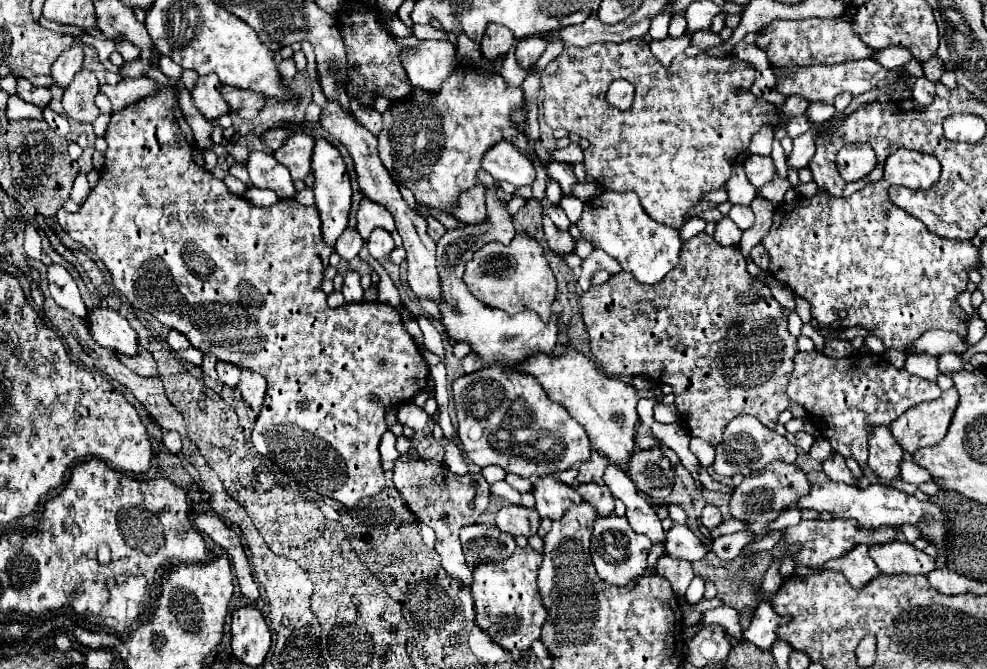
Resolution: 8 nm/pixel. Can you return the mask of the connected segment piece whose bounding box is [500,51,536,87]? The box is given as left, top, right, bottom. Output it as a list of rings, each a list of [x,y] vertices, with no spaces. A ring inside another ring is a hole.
[[[510,51],[510,53],[506,55],[506,59],[504,59],[504,63],[502,63],[500,75],[504,77],[506,85],[510,85],[510,87],[522,87],[522,81],[524,81],[530,73],[534,73],[534,71],[536,71],[536,65],[532,65],[532,67],[528,67],[528,69],[522,69],[522,67],[516,63],[514,53]]]

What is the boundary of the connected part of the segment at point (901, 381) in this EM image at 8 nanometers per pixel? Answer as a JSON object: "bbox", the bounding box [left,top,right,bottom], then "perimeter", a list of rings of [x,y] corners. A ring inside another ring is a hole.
{"bbox":[788,351,942,467],"perimeter":[[[818,351],[798,353],[794,357],[794,371],[790,373],[790,383],[788,383],[788,397],[800,403],[808,411],[810,421],[822,431],[822,435],[830,441],[836,453],[840,453],[842,457],[854,457],[860,467],[866,467],[866,461],[868,461],[868,433],[870,433],[870,431],[862,431],[862,427],[868,427],[868,429],[876,425],[888,427],[894,419],[898,419],[910,407],[924,403],[924,401],[934,401],[940,397],[940,393],[942,391],[936,383],[910,375],[906,369],[896,369],[878,354],[832,359]]]}

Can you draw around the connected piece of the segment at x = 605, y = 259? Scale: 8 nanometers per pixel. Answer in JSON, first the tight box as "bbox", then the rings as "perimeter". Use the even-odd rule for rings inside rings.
{"bbox":[578,250,622,292],"perimeter":[[[593,250],[592,253],[583,260],[581,265],[581,274],[578,284],[581,286],[583,292],[588,291],[591,286],[590,278],[601,269],[608,271],[610,275],[616,274],[622,270],[616,259],[602,250]]]}

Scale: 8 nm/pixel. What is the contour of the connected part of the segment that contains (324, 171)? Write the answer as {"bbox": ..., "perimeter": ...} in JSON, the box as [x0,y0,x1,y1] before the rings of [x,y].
{"bbox":[312,139,352,247],"perimeter":[[[316,139],[314,153],[312,153],[312,175],[314,175],[312,189],[316,195],[316,207],[318,207],[320,219],[322,219],[322,235],[324,235],[324,241],[332,247],[348,225],[352,189],[350,189],[350,177],[348,177],[346,165],[342,161],[342,155],[326,139]]]}

